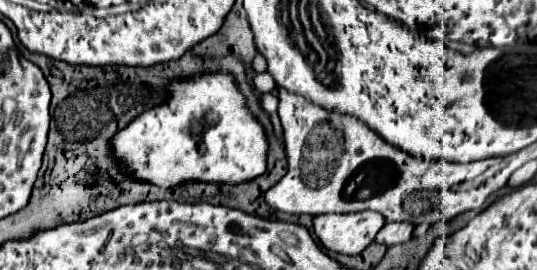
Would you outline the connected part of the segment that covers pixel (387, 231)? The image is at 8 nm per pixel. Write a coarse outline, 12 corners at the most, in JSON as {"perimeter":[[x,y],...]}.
{"perimeter":[[408,222],[384,224],[376,242],[384,246],[404,244],[412,238]]}

